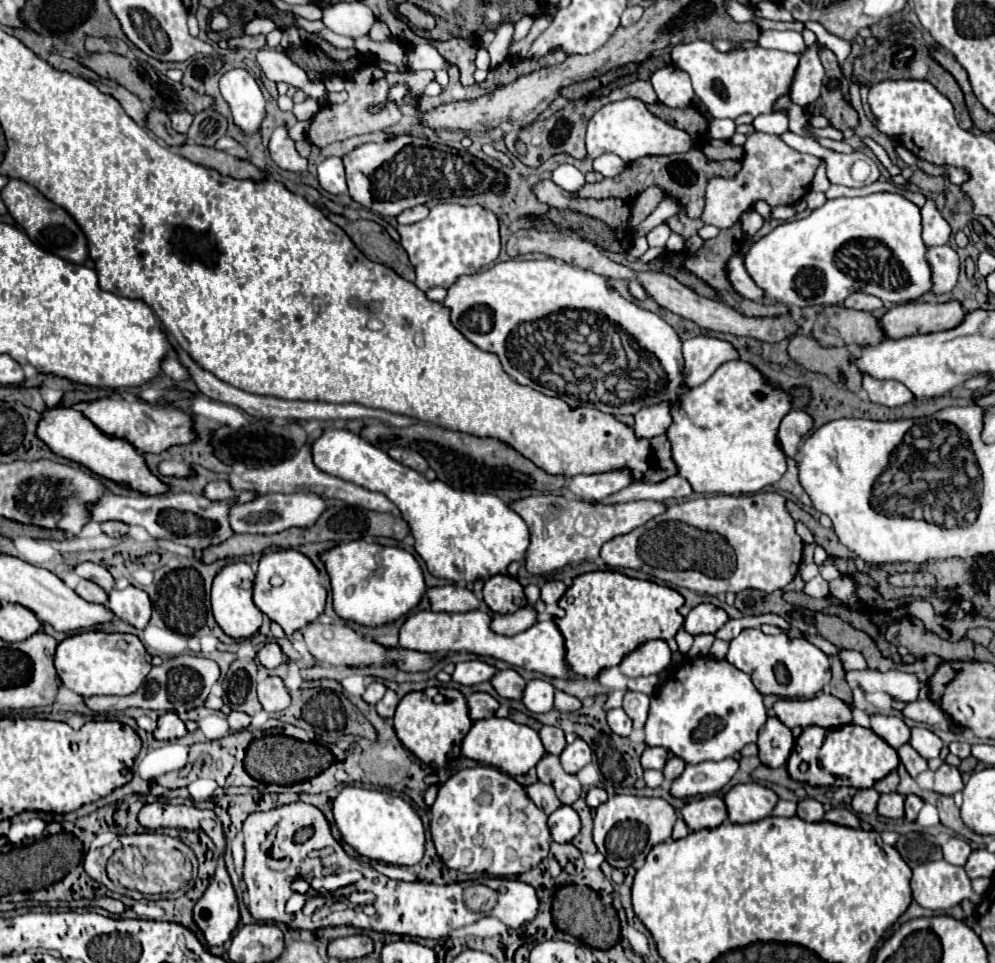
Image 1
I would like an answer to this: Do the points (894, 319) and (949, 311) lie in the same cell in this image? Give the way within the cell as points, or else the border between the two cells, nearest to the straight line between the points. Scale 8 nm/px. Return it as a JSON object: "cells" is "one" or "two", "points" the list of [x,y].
{"cells":"one","points":[[923,320]]}

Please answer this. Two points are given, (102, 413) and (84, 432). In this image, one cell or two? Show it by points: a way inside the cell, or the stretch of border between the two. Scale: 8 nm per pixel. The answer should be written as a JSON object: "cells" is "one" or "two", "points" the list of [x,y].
{"cells":"two","points":[[81,412],[87,420],[94,424],[94,427],[98,428],[98,431],[102,432],[102,435],[108,436],[110,439],[126,440],[141,452]]}

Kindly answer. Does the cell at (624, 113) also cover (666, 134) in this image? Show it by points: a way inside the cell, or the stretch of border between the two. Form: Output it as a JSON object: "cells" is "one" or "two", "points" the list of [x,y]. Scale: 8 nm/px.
{"cells":"one","points":[[628,124]]}

